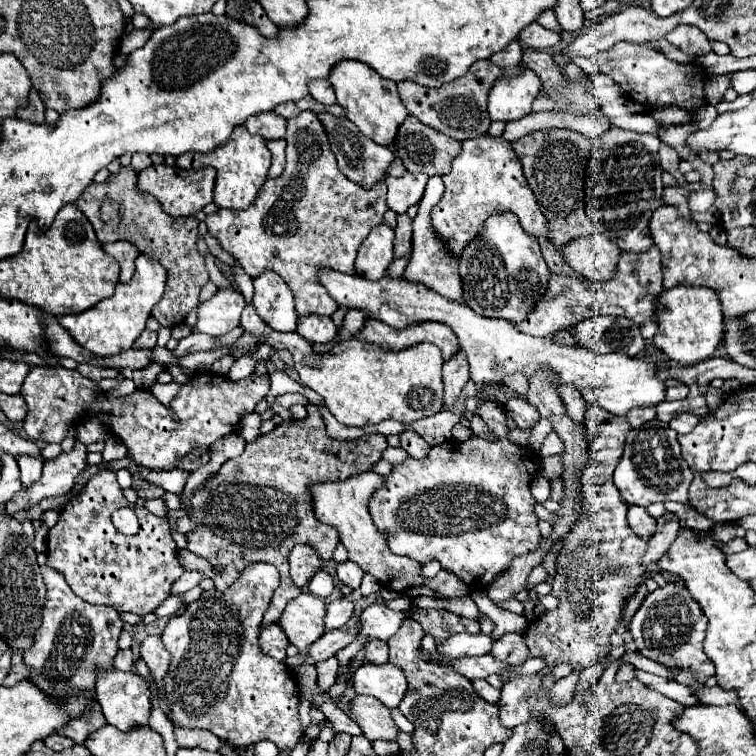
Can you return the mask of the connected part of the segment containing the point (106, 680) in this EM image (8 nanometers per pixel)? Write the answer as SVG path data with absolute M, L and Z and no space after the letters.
M100 671L96 679L96 699L102 707L102 713L110 725L120 729L122 733L132 731L134 727L148 727L150 725L150 689L148 683L134 671Z

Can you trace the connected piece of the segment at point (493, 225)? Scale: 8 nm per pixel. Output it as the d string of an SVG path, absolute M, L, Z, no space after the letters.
M512 213L490 217L484 233L474 239L460 259L460 277L464 299L470 309L482 317L500 317L508 321L524 321L548 289L550 271L540 253L540 245L520 227Z

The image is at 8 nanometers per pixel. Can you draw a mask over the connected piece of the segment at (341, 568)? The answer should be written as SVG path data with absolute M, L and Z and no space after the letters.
M344 561L344 563L338 563L336 575L338 575L338 579L340 579L344 585L348 585L348 587L352 587L352 589L358 589L364 571L362 571L354 561Z

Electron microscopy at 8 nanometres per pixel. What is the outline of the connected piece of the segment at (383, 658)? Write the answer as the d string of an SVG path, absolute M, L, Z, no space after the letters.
M380 639L368 641L364 645L364 653L366 653L366 659L374 665L388 663L388 643L386 641L380 641Z

